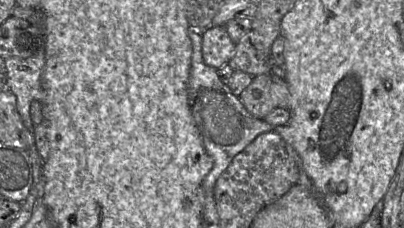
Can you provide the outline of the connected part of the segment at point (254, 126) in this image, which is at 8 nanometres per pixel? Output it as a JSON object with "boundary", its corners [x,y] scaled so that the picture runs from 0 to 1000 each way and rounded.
{"boundary":[[[465,123],[465,158],[475,189],[473,298],[465,360],[465,456],[495,588],[502,640],[527,702],[527,732],[500,798],[507,860],[530,855],[530,820],[542,772],[569,724],[577,693],[609,649],[639,592],[678,575],[705,605],[715,667],[725,680],[740,737],[752,737],[748,702],[720,618],[715,548],[678,553],[653,522],[626,513],[604,469],[592,425],[547,360],[537,303],[510,285],[502,268],[498,197],[500,140]]]}

